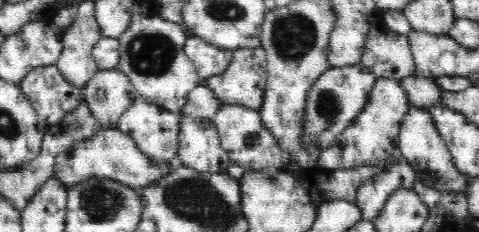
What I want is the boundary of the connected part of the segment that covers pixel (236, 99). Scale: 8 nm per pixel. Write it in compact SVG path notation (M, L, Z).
M262 47L235 49L224 73L203 78L200 83L212 90L222 104L238 104L258 110L264 101L267 85L267 53Z

